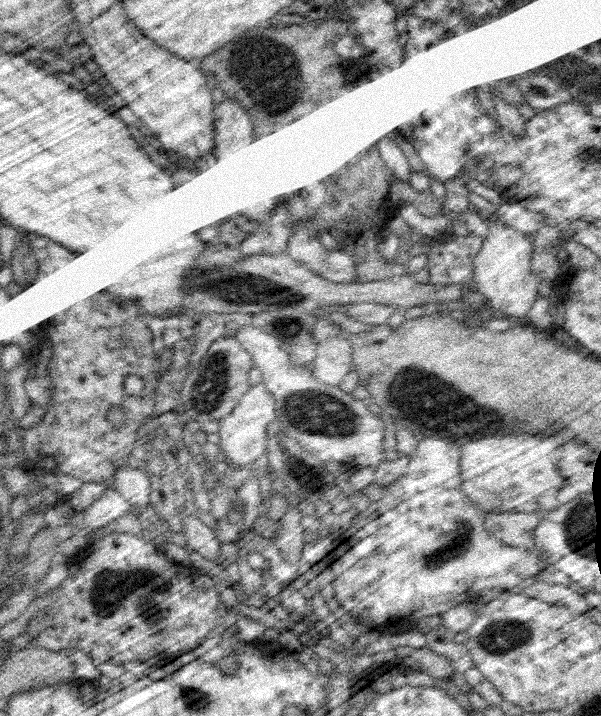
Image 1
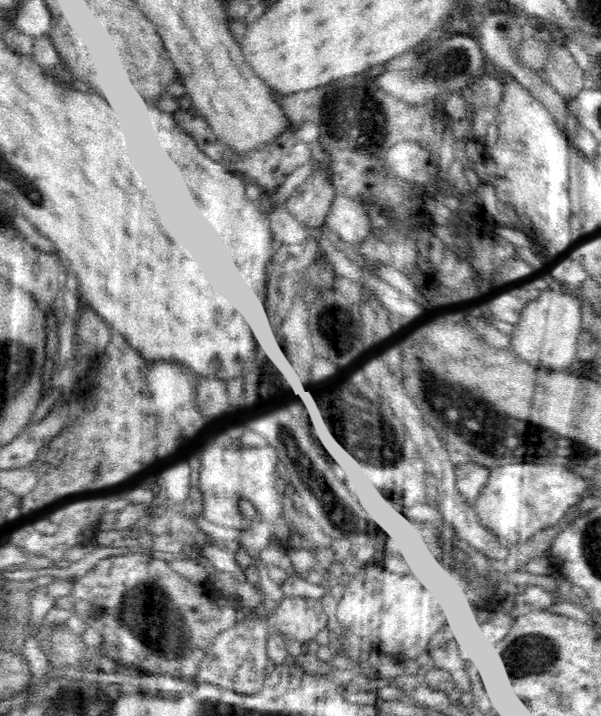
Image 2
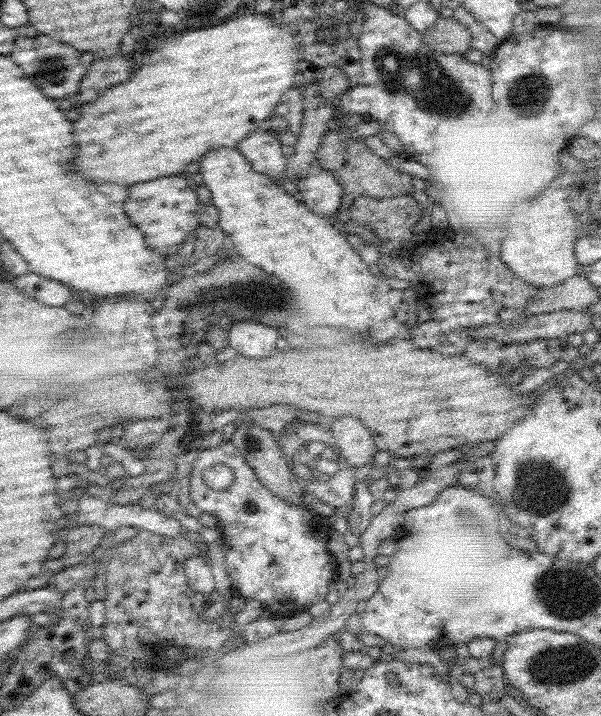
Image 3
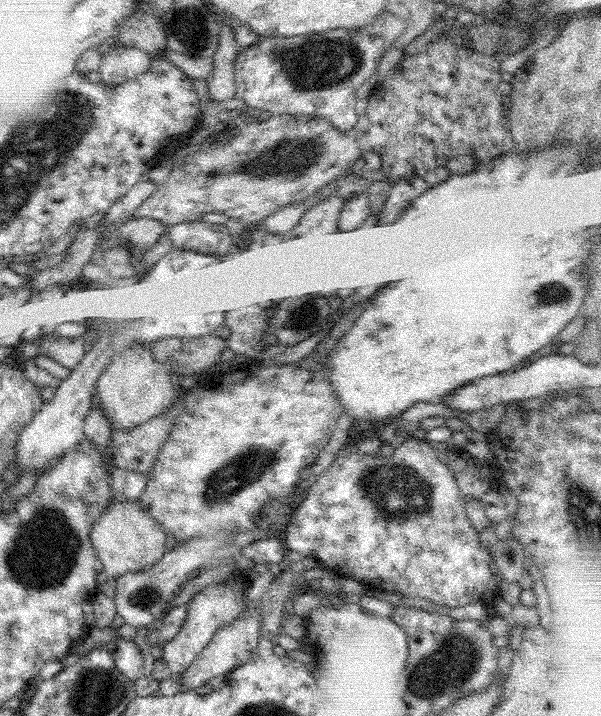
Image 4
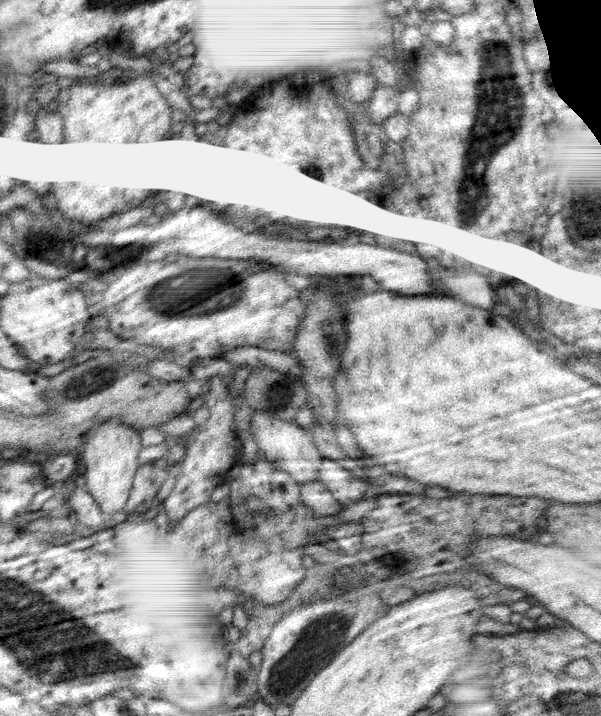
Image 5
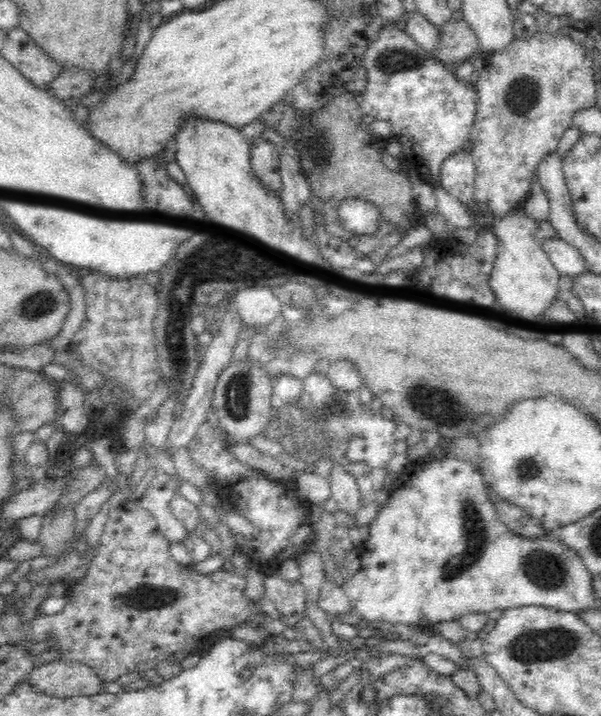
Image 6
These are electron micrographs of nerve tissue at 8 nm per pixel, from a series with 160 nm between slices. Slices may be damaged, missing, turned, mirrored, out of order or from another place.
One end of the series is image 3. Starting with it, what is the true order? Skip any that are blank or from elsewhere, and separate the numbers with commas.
3, 6, 1, 2, 5, 4

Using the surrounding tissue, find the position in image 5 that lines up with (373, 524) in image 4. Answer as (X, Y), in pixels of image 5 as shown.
(287, 131)

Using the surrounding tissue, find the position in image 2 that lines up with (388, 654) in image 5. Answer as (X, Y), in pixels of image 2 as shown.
(344, 26)

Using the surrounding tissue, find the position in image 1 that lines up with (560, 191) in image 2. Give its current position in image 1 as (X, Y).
(476, 138)

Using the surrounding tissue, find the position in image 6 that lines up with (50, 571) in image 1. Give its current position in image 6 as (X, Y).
(56, 590)

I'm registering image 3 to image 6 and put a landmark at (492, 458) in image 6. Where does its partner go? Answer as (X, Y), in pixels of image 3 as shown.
(503, 488)

